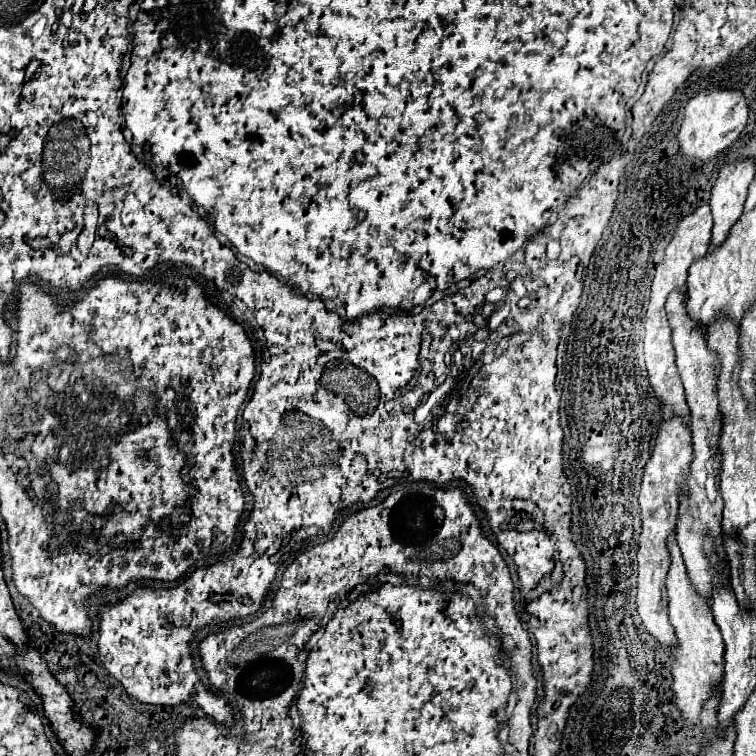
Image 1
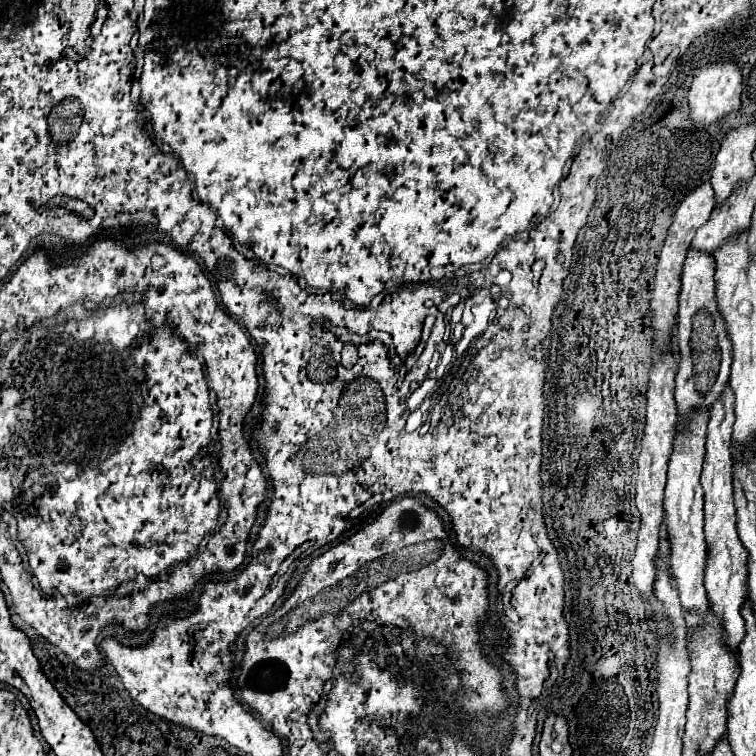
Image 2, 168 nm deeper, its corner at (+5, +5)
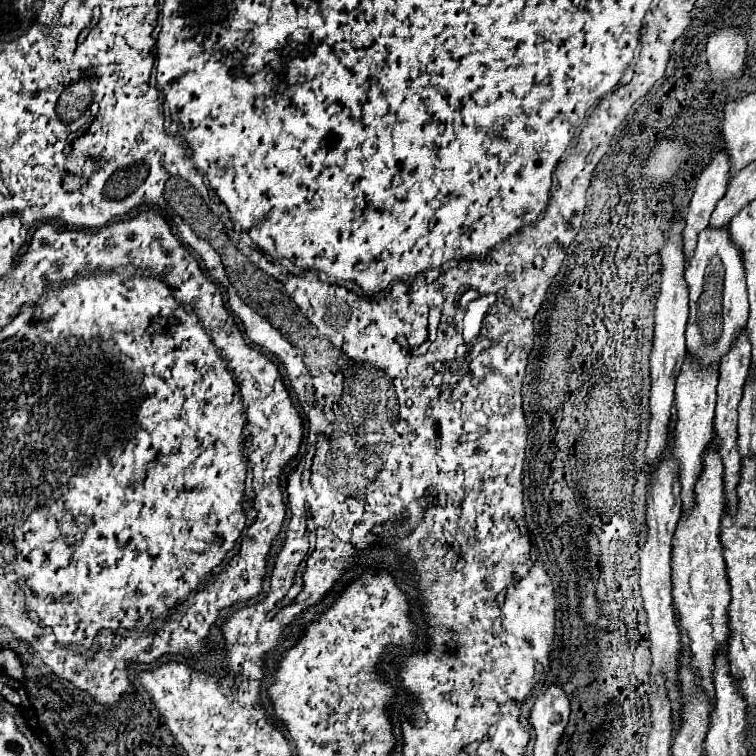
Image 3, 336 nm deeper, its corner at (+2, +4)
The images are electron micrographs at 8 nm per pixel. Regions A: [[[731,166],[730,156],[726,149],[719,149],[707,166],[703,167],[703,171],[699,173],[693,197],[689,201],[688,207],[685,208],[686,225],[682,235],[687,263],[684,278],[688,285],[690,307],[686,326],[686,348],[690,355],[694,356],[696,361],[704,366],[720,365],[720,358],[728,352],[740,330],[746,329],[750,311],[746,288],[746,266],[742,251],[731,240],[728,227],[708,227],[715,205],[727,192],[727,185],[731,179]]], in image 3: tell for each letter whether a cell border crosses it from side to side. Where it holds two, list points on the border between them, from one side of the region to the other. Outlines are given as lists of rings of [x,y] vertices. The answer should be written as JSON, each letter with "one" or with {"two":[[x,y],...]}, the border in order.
{"A":{"two":[[708,227],[705,227],[697,235],[696,245],[687,262]]}}

